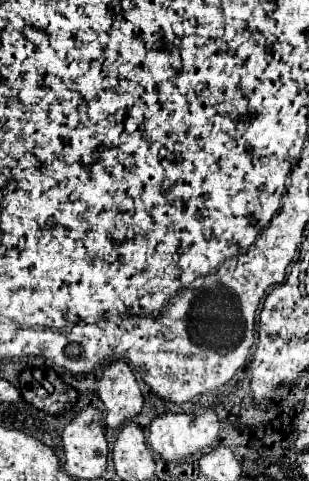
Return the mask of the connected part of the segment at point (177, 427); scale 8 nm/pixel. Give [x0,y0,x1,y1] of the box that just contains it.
[148,408,220,464]

